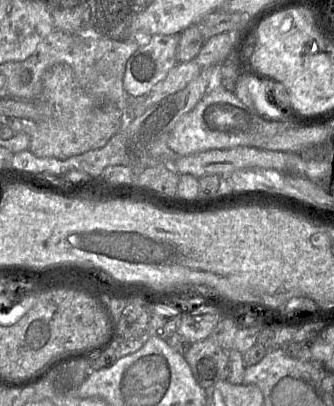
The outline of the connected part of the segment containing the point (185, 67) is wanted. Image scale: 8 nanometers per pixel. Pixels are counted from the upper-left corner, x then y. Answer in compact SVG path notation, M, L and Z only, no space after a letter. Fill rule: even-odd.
M195 60L177 63L162 81L143 95L144 110L185 88L190 81L199 75L201 70L202 68Z

